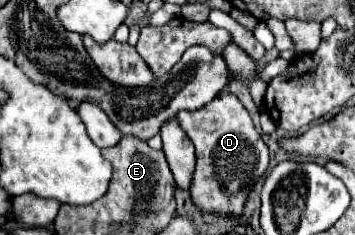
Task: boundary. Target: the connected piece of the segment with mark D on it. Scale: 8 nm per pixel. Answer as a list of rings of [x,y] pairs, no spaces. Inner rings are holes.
[[[234,93],[212,99],[202,109],[176,115],[180,127],[196,147],[196,171],[190,187],[194,205],[210,215],[242,215],[254,183],[268,171],[268,147],[256,131],[250,113]]]

